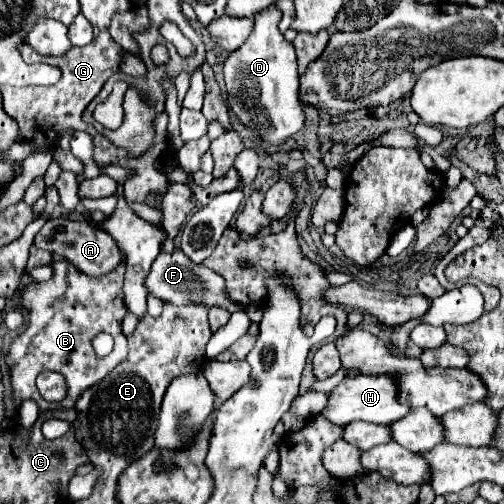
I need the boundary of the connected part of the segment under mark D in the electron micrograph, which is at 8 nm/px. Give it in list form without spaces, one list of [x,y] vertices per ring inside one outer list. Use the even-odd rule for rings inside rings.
[[[271,6],[255,16],[255,28],[247,42],[225,60],[225,84],[229,92],[229,108],[237,118],[261,140],[283,144],[305,124],[303,104],[299,100],[299,74],[293,46],[283,38],[277,24],[281,12]]]

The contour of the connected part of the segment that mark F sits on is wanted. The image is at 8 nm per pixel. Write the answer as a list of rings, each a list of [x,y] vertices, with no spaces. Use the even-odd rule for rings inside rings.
[[[175,250],[171,254],[159,254],[157,260],[153,262],[151,266],[151,272],[145,280],[147,284],[147,290],[149,294],[153,294],[155,298],[161,298],[161,300],[167,300],[171,304],[189,304],[189,300],[195,300],[195,302],[205,302],[207,306],[223,306],[227,308],[229,312],[235,312],[239,310],[239,304],[233,304],[225,292],[225,282],[219,274],[211,272],[209,268],[205,268],[203,264],[193,264],[181,250]]]

